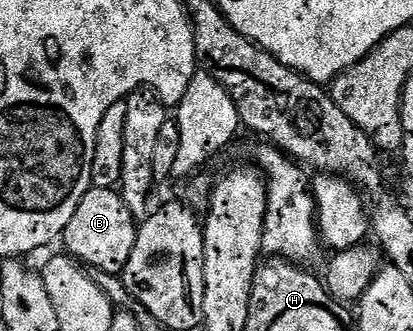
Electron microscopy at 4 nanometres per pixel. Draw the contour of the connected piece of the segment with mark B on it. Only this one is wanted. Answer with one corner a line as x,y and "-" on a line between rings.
91,187
85,198
81,198
81,206
77,206
73,218
69,218
69,226
65,226
61,244
88,269
122,277
125,266
129,266
129,258
133,258
133,246
138,237
137,218
129,206
125,206
122,195
113,188

